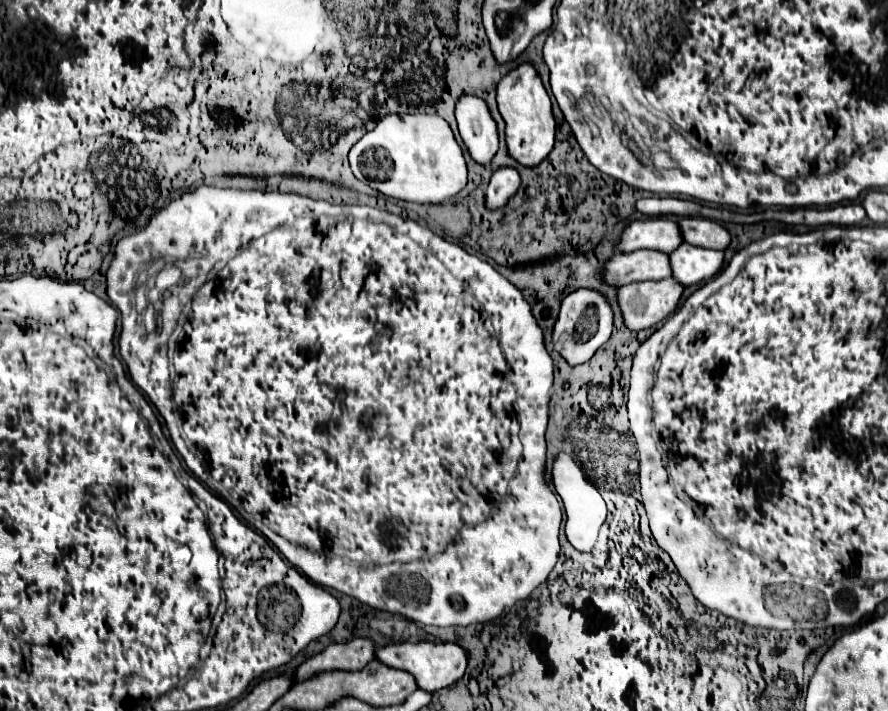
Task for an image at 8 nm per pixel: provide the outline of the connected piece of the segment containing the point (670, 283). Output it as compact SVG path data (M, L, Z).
M675 278L635 282L619 288L619 306L631 330L647 330L673 314L685 286Z

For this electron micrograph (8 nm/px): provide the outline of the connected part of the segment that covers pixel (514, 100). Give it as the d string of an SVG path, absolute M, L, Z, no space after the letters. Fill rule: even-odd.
M523 62L501 78L497 86L497 104L507 124L505 134L507 134L509 154L523 166L537 166L553 148L555 118L551 112L549 94L533 64Z

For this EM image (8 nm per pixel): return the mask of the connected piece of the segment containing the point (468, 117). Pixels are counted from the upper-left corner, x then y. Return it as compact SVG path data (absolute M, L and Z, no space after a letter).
M461 94L455 106L455 118L471 158L483 166L489 164L497 152L497 124L487 102L473 94Z

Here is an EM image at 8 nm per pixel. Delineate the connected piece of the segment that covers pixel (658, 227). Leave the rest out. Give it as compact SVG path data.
M641 218L633 220L619 244L619 252L633 252L641 248L649 250L661 250L661 252L673 252L677 246L681 246L681 230L677 230L677 222L667 220L667 218Z

